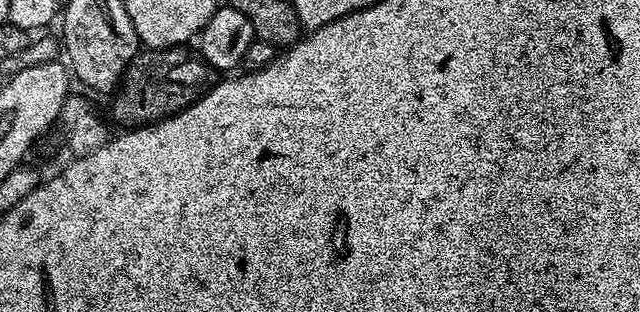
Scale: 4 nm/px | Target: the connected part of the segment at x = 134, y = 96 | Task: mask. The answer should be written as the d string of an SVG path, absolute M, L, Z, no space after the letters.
M187 46L144 49L134 56L120 78L112 99L112 119L120 129L161 123L171 115L185 111L214 86L214 72L206 60Z

